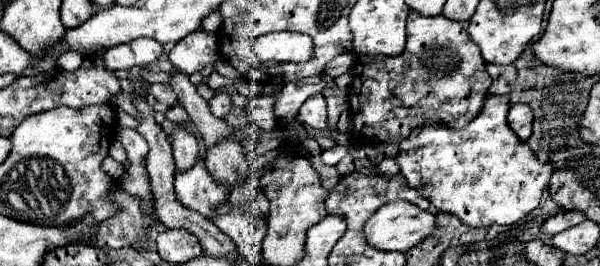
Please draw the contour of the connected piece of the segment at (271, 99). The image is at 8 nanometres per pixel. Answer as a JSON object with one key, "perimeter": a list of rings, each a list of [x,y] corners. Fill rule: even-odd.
{"perimeter":[[[258,95],[248,105],[254,125],[268,133],[270,133],[270,123],[274,123],[274,103],[276,103],[276,95]]]}

